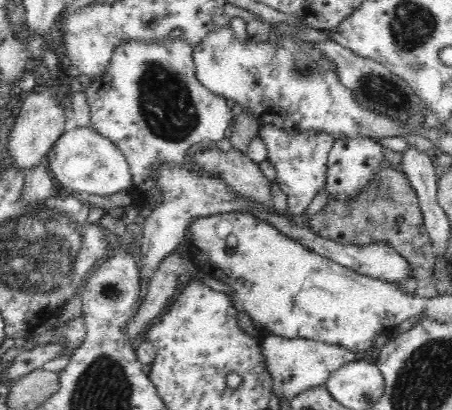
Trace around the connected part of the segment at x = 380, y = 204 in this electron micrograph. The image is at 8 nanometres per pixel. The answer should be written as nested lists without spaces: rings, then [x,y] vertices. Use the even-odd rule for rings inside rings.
[[[385,159],[370,183],[348,203],[330,200],[322,210],[309,216],[309,228],[322,238],[344,245],[384,241],[410,263],[414,278],[430,278],[435,271],[435,251],[424,224],[417,193],[408,177],[401,169],[394,169]]]

